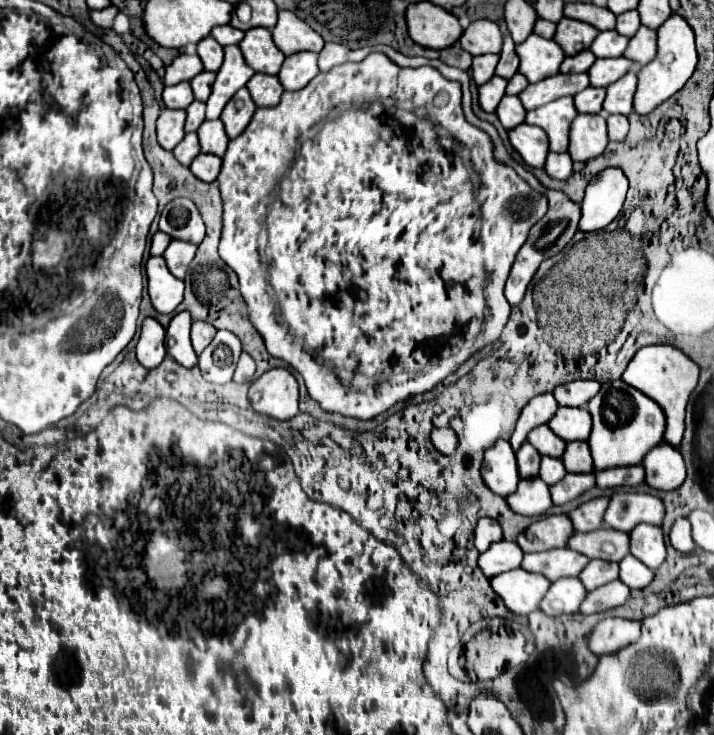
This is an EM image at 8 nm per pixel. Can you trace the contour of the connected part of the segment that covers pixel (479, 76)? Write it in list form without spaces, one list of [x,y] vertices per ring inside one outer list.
[[[496,53],[474,57],[474,61],[472,61],[472,77],[474,77],[474,81],[478,85],[484,85],[488,79],[494,77],[498,59],[500,59],[500,55],[496,55]]]

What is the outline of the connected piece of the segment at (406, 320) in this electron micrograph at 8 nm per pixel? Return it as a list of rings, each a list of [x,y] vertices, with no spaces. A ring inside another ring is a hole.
[[[370,53],[364,61],[358,61],[358,63],[342,63],[330,69],[328,73],[318,73],[304,89],[284,91],[282,101],[276,107],[268,107],[268,109],[258,107],[254,111],[252,121],[242,131],[242,135],[238,135],[236,139],[228,143],[228,151],[222,157],[222,169],[216,179],[220,187],[222,203],[224,203],[224,227],[222,227],[218,253],[238,275],[244,301],[248,305],[248,317],[260,329],[264,345],[268,347],[270,355],[288,361],[302,375],[310,398],[316,401],[324,411],[360,419],[360,421],[374,419],[380,413],[388,411],[398,401],[406,401],[408,397],[432,391],[440,381],[444,381],[444,377],[452,375],[476,351],[480,351],[484,345],[500,337],[512,308],[504,299],[504,283],[518,251],[514,253],[514,243],[498,243],[498,235],[492,235],[494,231],[490,229],[482,231],[478,195],[484,195],[484,201],[490,201],[490,195],[486,189],[482,189],[482,183],[484,187],[488,187],[486,181],[496,181],[496,179],[502,179],[502,207],[510,207],[510,227],[514,227],[518,219],[522,219],[522,223],[538,223],[548,213],[546,195],[534,191],[524,179],[516,175],[516,171],[510,165],[504,165],[498,159],[494,159],[494,145],[492,145],[490,135],[466,121],[464,111],[462,111],[462,91],[460,91],[458,81],[446,79],[434,67],[418,67],[418,69],[398,67],[384,53]],[[388,97],[394,97],[398,101],[410,99],[414,105],[426,105],[428,117],[416,117],[416,111],[406,111],[406,109],[386,111],[386,105],[382,99],[388,99]],[[350,103],[358,103],[358,111],[340,111],[338,115],[326,119],[332,107],[350,105]],[[446,283],[450,287],[448,291],[444,291]]]

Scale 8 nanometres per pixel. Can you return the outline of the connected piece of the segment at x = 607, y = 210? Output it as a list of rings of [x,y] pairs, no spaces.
[[[608,167],[598,173],[586,187],[580,229],[592,233],[612,223],[626,201],[628,185],[628,177],[620,167]]]

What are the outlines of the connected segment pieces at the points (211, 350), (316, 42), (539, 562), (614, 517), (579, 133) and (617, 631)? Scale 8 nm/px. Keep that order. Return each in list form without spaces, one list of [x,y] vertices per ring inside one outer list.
[[[218,331],[212,343],[198,357],[202,377],[210,383],[232,381],[240,353],[242,353],[240,339],[230,331]]]
[[[278,11],[278,23],[272,29],[274,43],[284,55],[292,55],[298,51],[316,51],[324,47],[324,39],[302,19],[298,19],[292,11]]]
[[[556,547],[540,553],[528,553],[524,555],[522,569],[542,573],[550,581],[556,581],[560,577],[576,577],[578,571],[582,571],[590,559],[570,547]]]
[[[614,493],[604,515],[604,525],[630,533],[638,523],[662,525],[666,507],[650,493]]]
[[[580,113],[570,127],[570,147],[568,153],[574,161],[588,161],[604,153],[608,145],[606,117]]]
[[[608,617],[596,625],[596,633],[590,635],[590,649],[596,655],[616,653],[618,649],[634,643],[640,639],[642,621]]]

